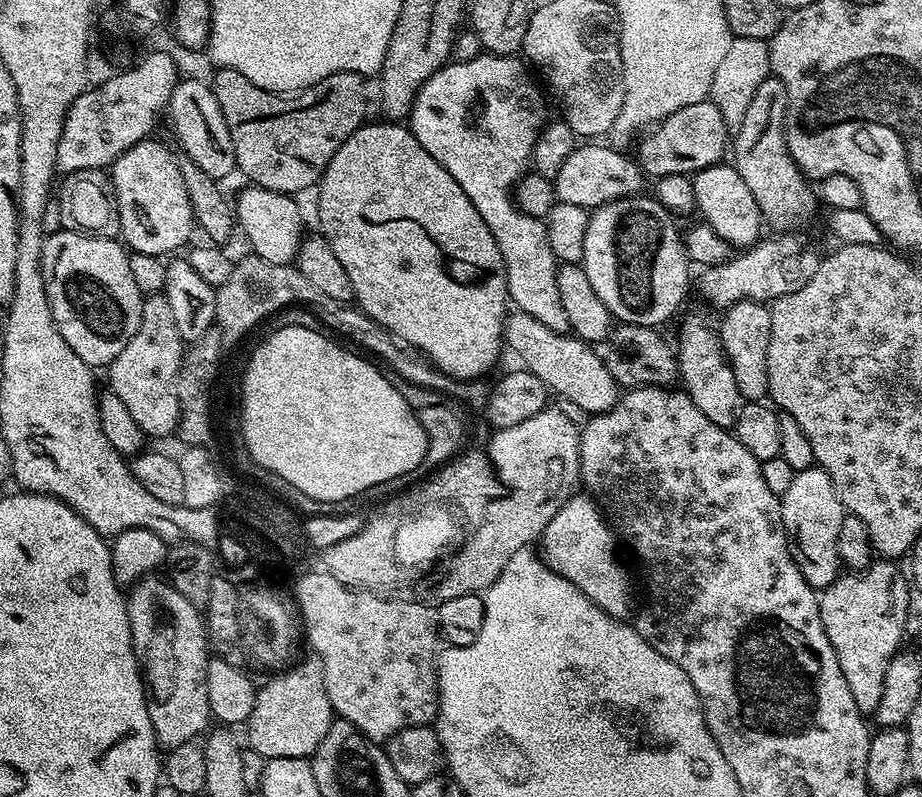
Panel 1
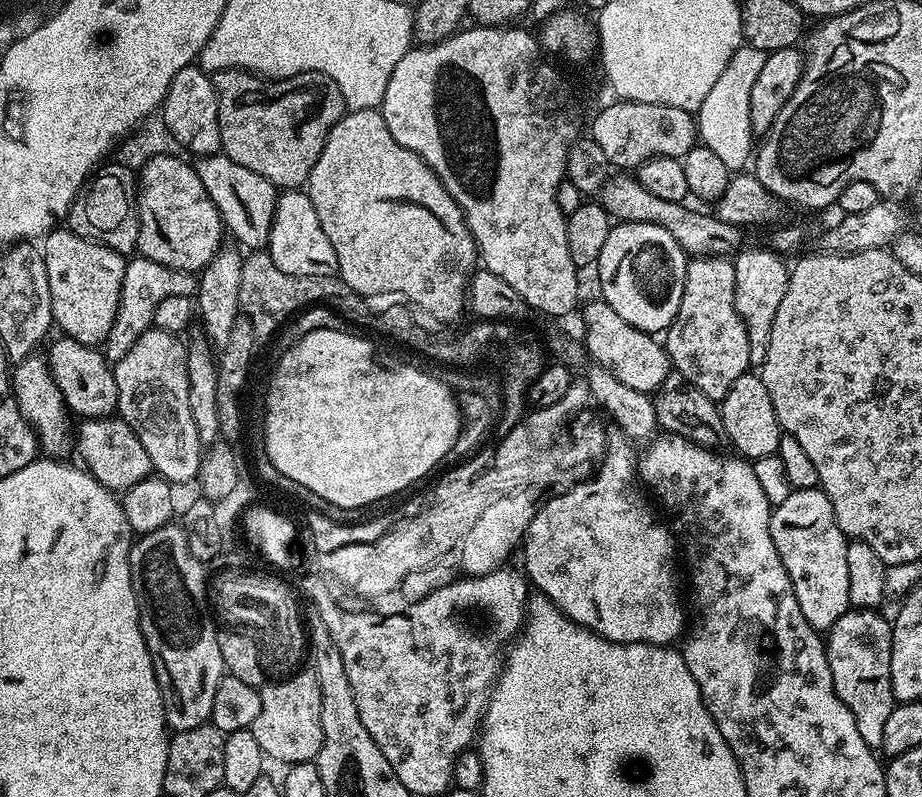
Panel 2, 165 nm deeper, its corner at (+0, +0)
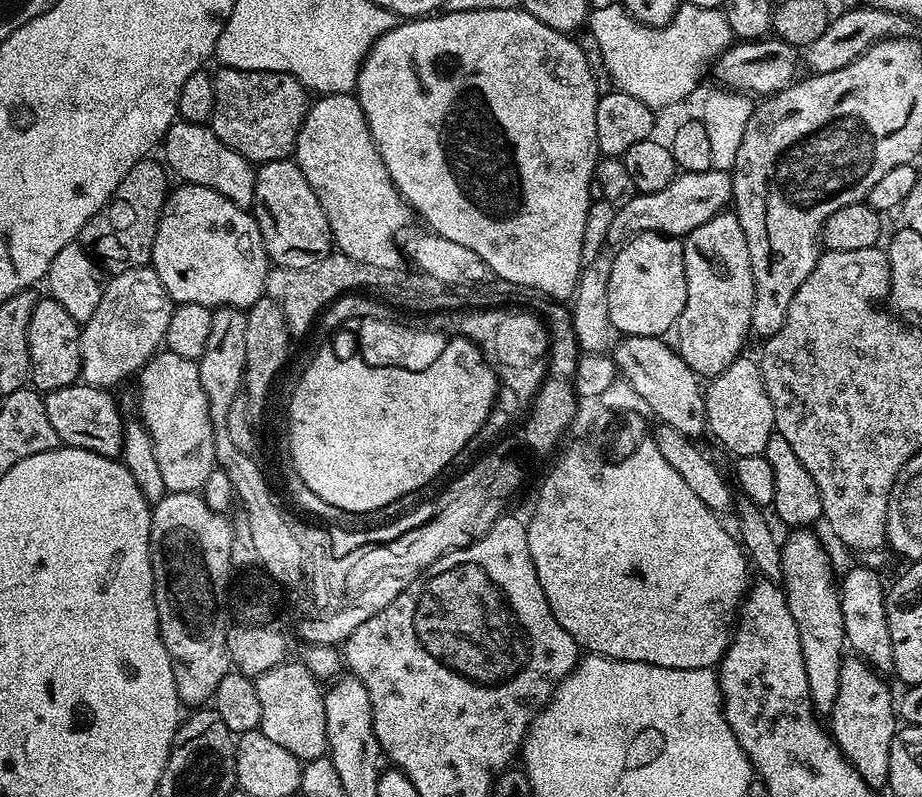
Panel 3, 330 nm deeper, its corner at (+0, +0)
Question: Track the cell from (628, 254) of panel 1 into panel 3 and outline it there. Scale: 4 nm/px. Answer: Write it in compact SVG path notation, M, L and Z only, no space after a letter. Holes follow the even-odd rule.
M643 232L628 240L618 258L614 258L614 266L610 270L610 322L613 329L624 336L663 337L675 329L682 306L686 306L683 243L675 236L664 236L660 232Z

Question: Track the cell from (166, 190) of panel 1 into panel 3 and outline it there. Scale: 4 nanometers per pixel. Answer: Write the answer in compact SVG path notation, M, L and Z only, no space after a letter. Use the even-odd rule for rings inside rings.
M177 183L169 191L168 200L158 222L150 266L162 278L162 286L176 304L197 304L213 310L223 306L247 310L265 295L264 287L270 271L268 251L262 242L258 222L251 211L239 208L230 198L201 184Z

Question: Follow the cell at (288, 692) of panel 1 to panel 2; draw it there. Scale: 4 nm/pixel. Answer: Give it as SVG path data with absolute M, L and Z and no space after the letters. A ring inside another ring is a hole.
M297 670L286 680L277 680L274 684L265 684L260 688L262 710L254 718L251 732L258 738L258 746L269 761L277 760L283 766L307 764L315 761L322 750L322 690L318 690L318 678L310 670Z

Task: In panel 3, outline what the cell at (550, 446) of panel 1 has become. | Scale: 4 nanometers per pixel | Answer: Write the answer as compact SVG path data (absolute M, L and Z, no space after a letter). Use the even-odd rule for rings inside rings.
M712 167L705 172L680 172L670 182L670 186L653 192L637 192L634 198L630 198L630 202L626 202L626 206L618 208L614 214L614 222L610 222L610 230L606 233L606 242L602 250L598 250L598 258L581 267L580 281L577 282L575 293L570 300L570 318L574 322L574 334L578 334L581 353L607 353L613 343L614 329L610 322L610 270L614 266L614 258L618 258L622 246L626 246L628 240L643 232L686 237L690 230L698 230L702 222L710 222L710 218L725 211L732 203L731 175Z

